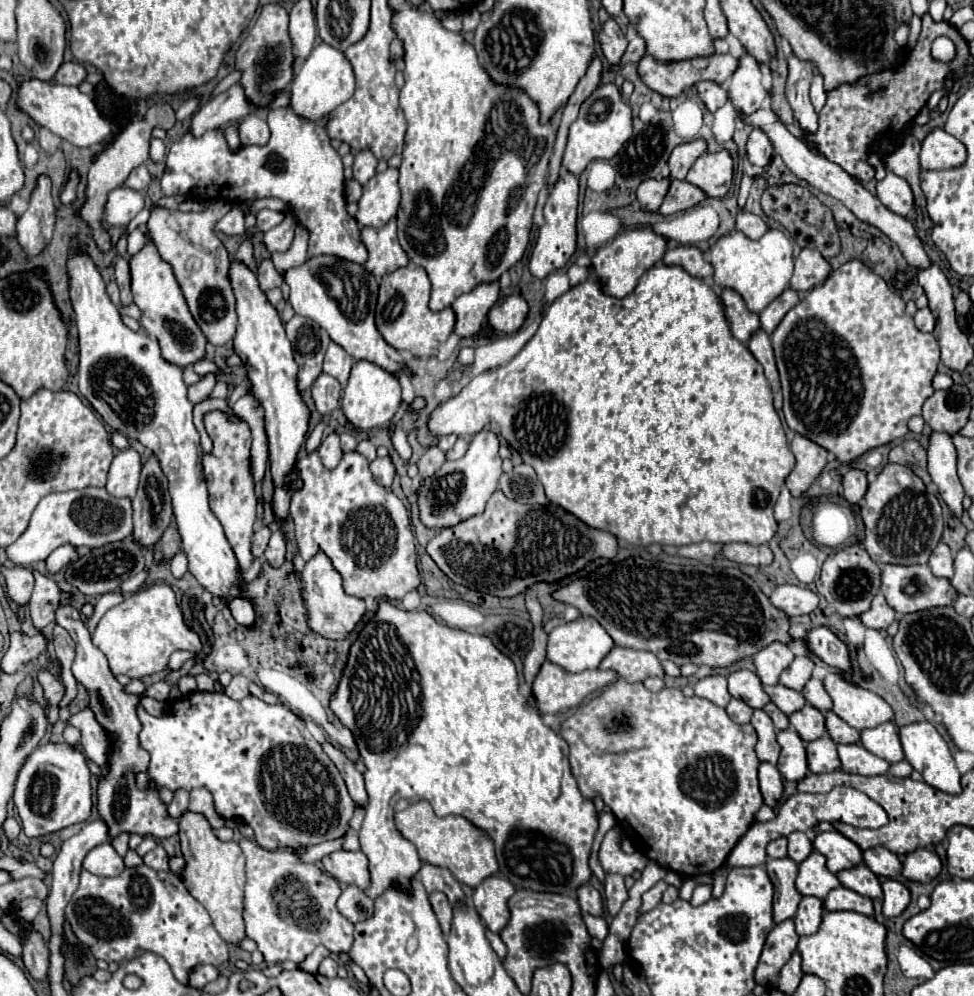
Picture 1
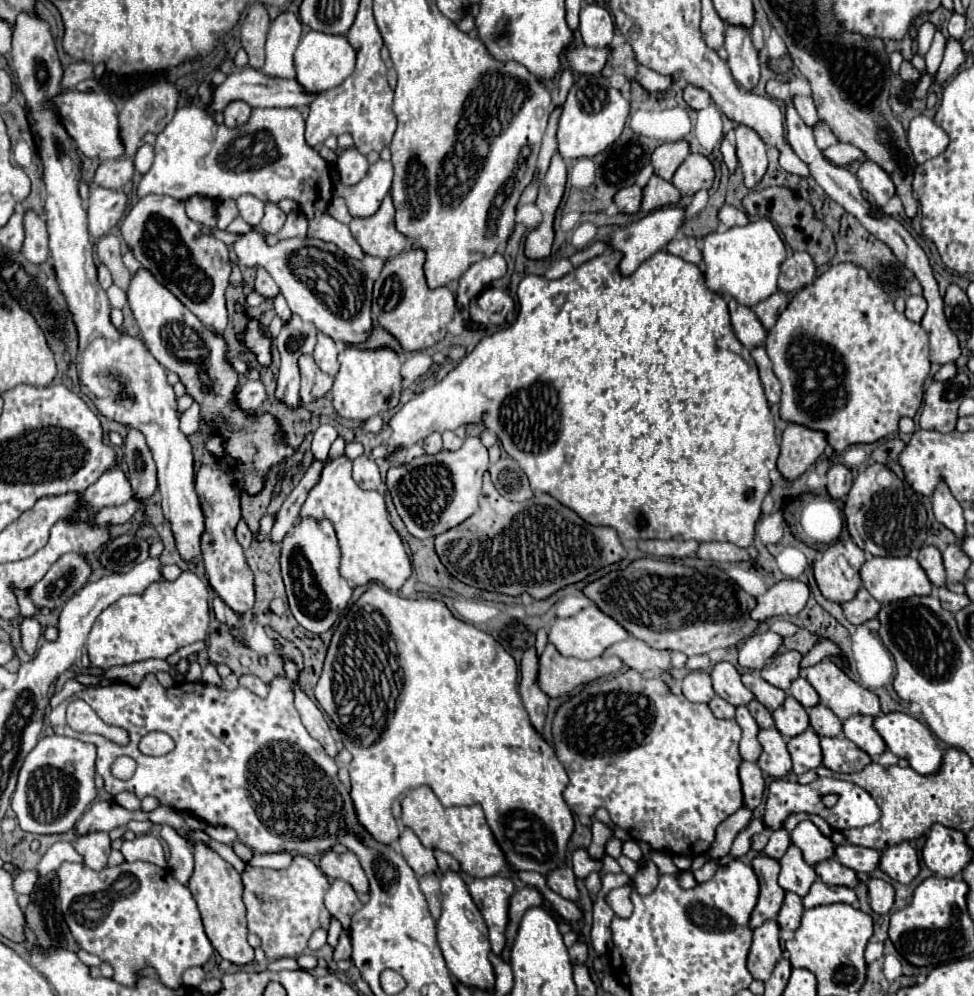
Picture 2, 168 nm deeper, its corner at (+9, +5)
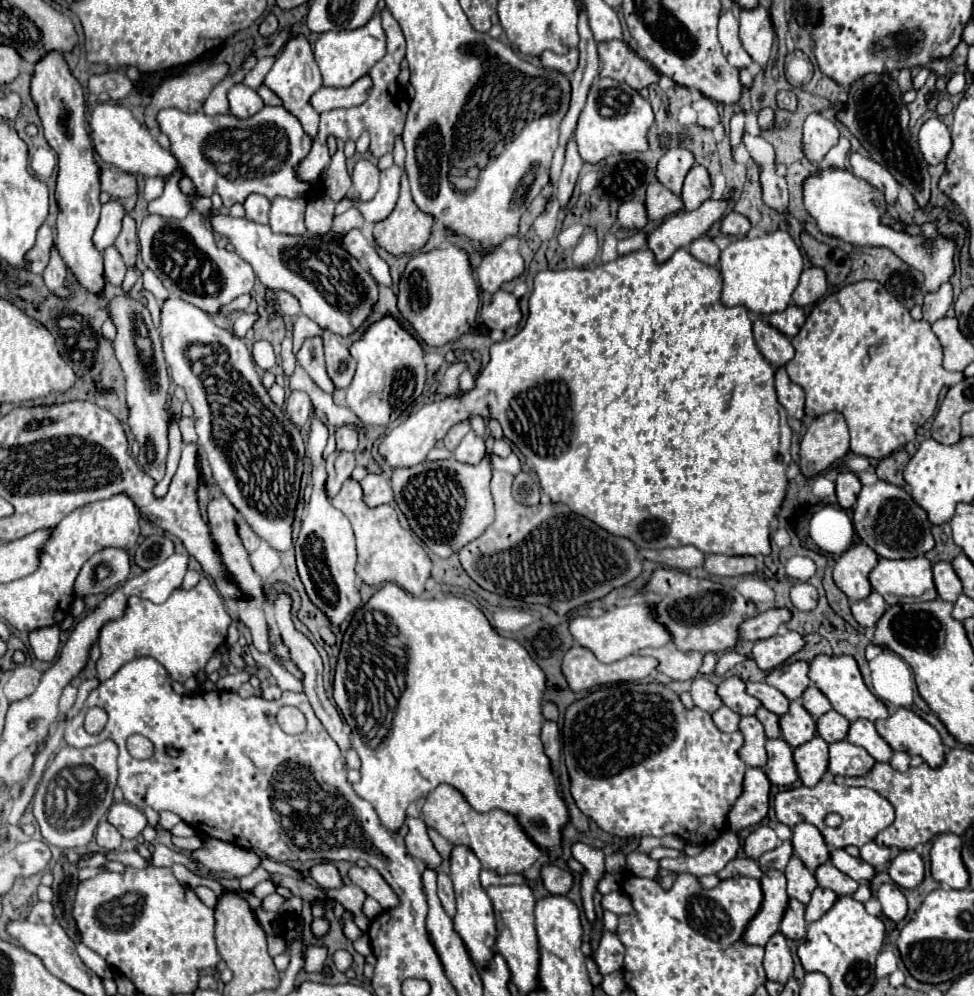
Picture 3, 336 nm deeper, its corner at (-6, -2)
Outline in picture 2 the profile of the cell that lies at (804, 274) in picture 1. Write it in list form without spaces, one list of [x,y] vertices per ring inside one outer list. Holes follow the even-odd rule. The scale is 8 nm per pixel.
[[[795,252],[789,256],[779,274],[781,292],[797,292],[815,280],[815,262],[807,252]]]

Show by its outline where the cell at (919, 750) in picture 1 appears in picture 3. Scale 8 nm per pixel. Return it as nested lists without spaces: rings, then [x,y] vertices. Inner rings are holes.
[[[900,707],[888,719],[876,721],[876,729],[894,751],[920,755],[932,769],[944,765],[946,751],[940,733],[910,709]]]

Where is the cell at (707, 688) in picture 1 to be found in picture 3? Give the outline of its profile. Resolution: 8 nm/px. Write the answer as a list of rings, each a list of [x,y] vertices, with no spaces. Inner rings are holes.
[[[696,677],[692,681],[690,695],[694,699],[694,705],[708,711],[708,713],[714,713],[722,705],[720,695],[716,693],[716,685],[712,681],[708,681],[706,677]]]

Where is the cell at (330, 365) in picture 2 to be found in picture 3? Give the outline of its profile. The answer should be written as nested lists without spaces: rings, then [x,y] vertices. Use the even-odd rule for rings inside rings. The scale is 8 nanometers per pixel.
[[[324,331],[322,339],[324,339],[328,375],[338,389],[346,389],[350,385],[352,377],[354,377],[356,361],[352,359],[348,347],[344,345],[344,341],[338,335],[334,335],[330,331]]]

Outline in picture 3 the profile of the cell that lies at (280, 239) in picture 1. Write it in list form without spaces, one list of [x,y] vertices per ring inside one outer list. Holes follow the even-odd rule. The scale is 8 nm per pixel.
[[[276,197],[270,209],[270,227],[274,233],[304,235],[304,207],[306,199]]]

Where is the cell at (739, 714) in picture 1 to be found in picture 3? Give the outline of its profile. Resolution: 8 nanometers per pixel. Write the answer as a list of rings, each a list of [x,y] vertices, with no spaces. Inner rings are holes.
[[[722,705],[718,711],[714,711],[712,719],[714,719],[716,727],[718,727],[720,731],[724,731],[724,733],[734,733],[734,731],[738,731],[740,715],[734,713],[734,711],[732,711],[730,707],[726,707],[726,705]]]

